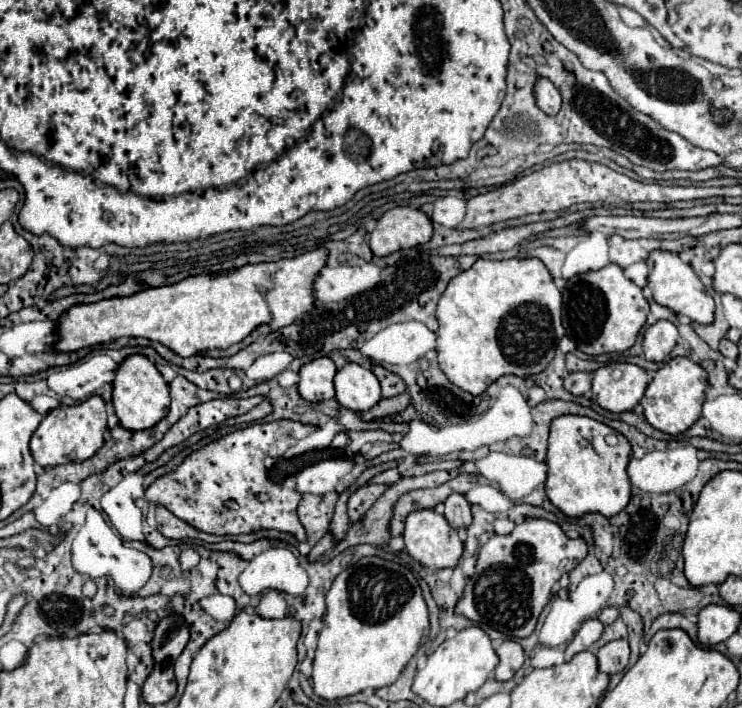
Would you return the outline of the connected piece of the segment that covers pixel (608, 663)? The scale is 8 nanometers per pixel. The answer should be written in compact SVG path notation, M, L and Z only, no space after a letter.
M627 639L609 641L607 645L603 645L599 649L597 659L599 659L599 671L603 671L607 675L623 671L629 663L629 643L627 643Z

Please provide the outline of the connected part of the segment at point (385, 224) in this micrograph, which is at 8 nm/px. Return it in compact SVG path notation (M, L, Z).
M393 207L371 231L371 251L379 257L423 245L433 235L431 219L415 207Z

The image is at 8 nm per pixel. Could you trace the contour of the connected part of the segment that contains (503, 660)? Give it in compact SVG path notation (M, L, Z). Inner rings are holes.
M513 639L503 641L497 647L497 655L499 655L499 665L495 667L495 679L497 681L511 679L517 673L517 669L523 665L523 661L525 661L523 647Z

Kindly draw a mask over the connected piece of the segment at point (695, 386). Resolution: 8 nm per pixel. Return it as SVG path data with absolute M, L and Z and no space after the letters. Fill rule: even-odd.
M675 357L669 359L653 377L653 381L647 385L647 391L641 399L641 405L645 409L647 421L669 435L679 435L687 431L701 415L701 405L705 399L705 387L707 387L707 373L701 369L701 365L693 363L689 357Z

